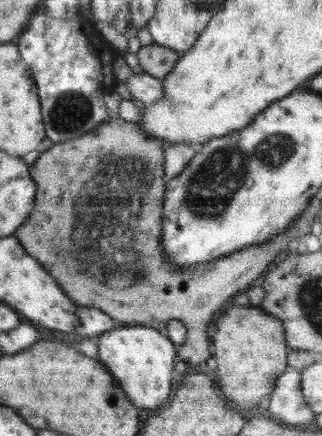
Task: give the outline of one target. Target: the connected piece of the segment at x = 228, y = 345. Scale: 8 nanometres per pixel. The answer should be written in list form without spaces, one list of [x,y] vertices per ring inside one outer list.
[[[233,306],[218,321],[212,340],[222,393],[233,409],[256,412],[262,397],[270,397],[278,376],[287,368],[287,342],[282,322],[259,306]]]

